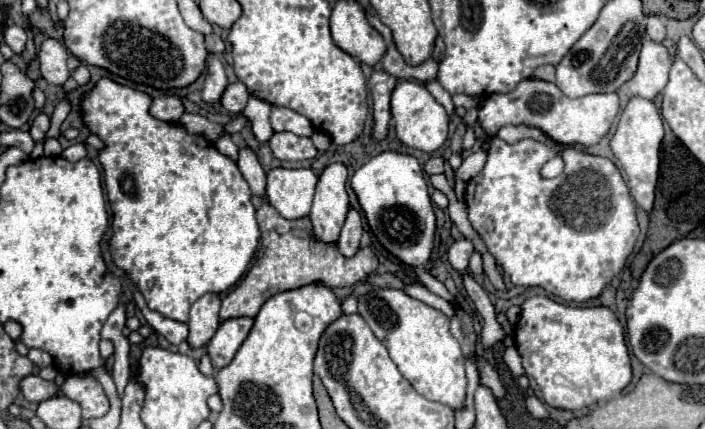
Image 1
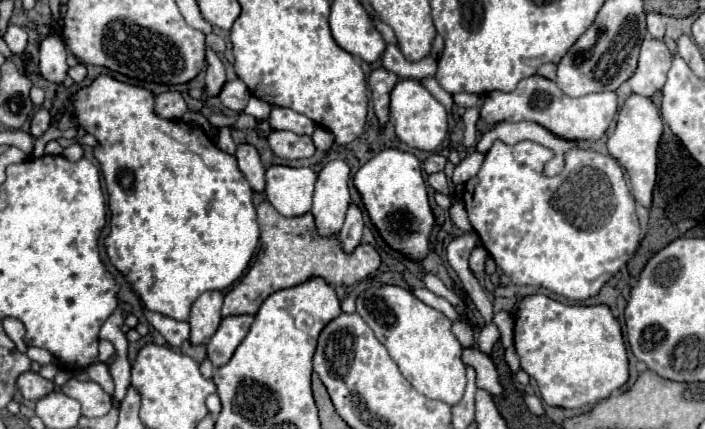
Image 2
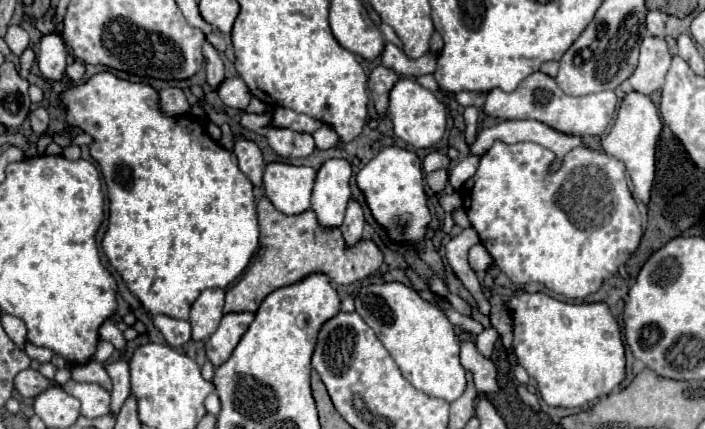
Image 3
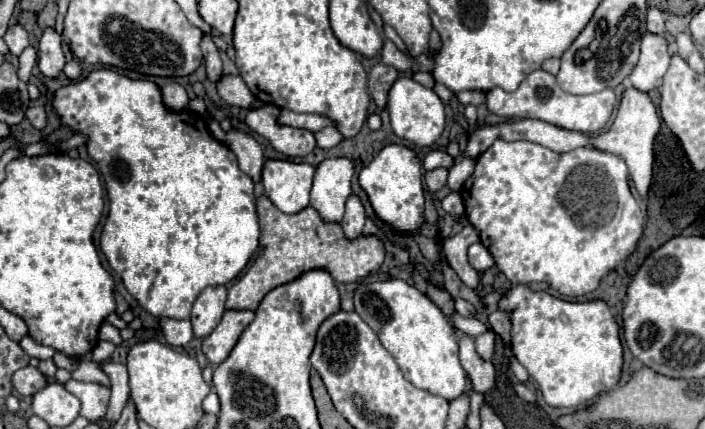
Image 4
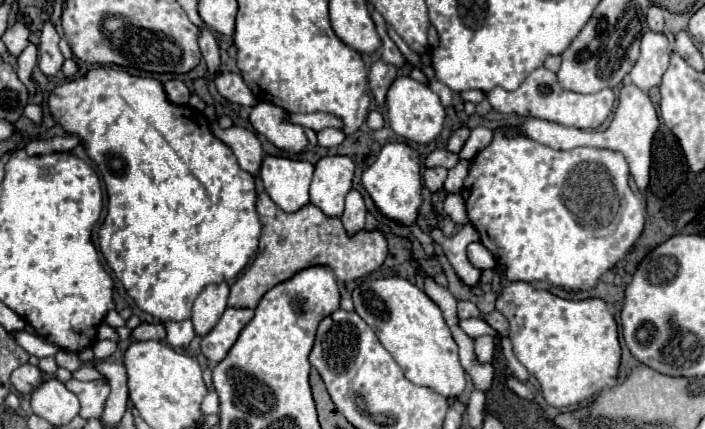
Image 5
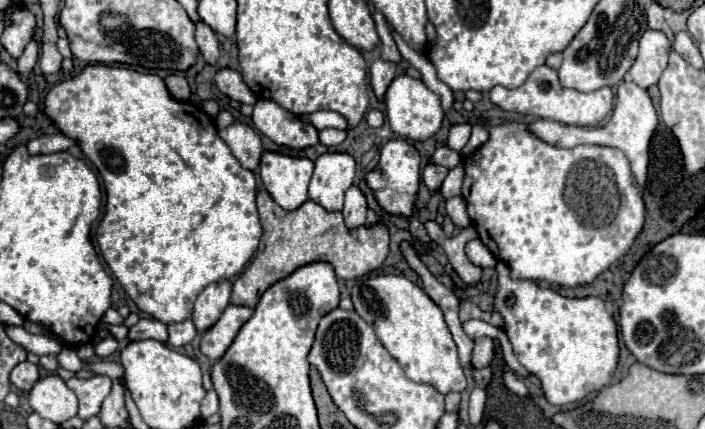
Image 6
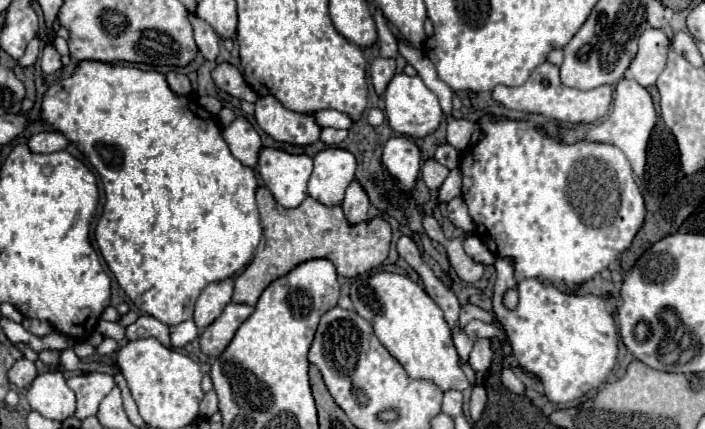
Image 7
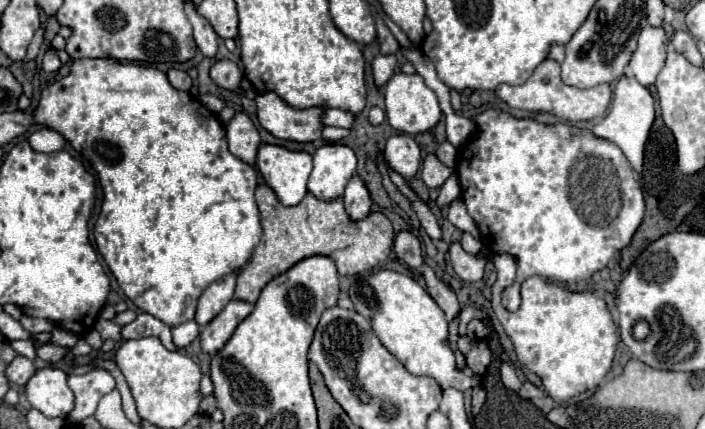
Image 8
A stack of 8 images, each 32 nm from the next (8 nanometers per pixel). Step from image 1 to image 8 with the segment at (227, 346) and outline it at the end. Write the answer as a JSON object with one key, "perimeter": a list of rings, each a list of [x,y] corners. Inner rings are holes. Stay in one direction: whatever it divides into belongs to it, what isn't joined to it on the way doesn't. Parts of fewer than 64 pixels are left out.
{"perimeter":[[[230,300],[226,304],[226,308],[210,322],[202,328],[200,332],[200,346],[206,354],[214,356],[222,350],[222,346],[230,340],[230,336],[234,334],[236,326],[254,310],[252,304],[242,302],[242,300]]]}

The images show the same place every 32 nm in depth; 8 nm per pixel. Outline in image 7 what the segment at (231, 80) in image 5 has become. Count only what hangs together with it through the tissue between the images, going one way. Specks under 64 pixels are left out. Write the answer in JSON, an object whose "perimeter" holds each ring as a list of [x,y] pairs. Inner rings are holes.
{"perimeter":[[[218,64],[216,70],[212,72],[212,78],[216,82],[216,86],[222,92],[228,92],[230,96],[238,98],[238,100],[246,100],[246,102],[256,102],[256,94],[246,86],[242,74],[238,68],[234,68],[232,64]]]}

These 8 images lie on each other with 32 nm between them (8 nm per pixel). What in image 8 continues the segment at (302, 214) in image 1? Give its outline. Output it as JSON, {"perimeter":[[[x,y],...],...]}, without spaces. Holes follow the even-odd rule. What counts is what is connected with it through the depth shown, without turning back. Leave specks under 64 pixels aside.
{"perimeter":[[[264,144],[258,150],[258,170],[284,206],[296,206],[306,196],[306,182],[312,172],[312,156],[290,152],[282,146]]]}

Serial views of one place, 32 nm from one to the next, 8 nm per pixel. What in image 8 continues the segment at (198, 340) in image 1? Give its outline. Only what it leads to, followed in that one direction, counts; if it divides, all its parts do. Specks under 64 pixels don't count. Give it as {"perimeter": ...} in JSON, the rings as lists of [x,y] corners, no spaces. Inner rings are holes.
{"perimeter":[[[238,270],[218,282],[212,282],[202,292],[202,296],[198,298],[198,308],[196,308],[196,316],[194,316],[194,320],[200,328],[204,328],[212,318],[216,318],[224,310],[224,306],[232,300],[234,288],[236,288],[236,276],[238,276]]]}

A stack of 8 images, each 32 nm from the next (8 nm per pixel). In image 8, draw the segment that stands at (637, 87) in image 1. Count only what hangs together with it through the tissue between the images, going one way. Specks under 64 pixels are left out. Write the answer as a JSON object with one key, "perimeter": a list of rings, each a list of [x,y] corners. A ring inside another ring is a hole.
{"perimeter":[[[646,26],[640,32],[638,48],[628,66],[634,78],[642,86],[650,86],[656,82],[656,76],[662,70],[664,60],[666,60],[666,46],[668,46],[668,36],[662,28]]]}

